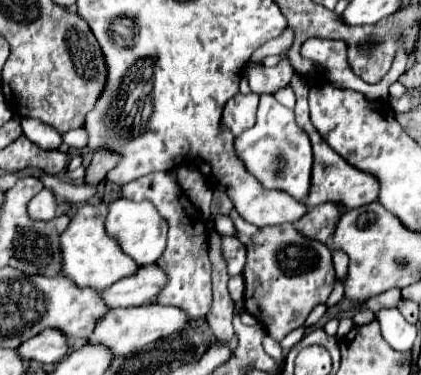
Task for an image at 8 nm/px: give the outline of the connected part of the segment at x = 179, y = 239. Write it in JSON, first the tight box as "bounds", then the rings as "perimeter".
{"bounds":[122,173,212,319],"perimeter":[[[150,173],[136,181],[130,181],[122,187],[122,197],[132,201],[148,199],[152,201],[162,217],[166,217],[168,229],[168,245],[158,263],[168,273],[168,285],[158,293],[156,301],[162,305],[178,305],[186,309],[192,319],[206,317],[212,307],[212,287],[210,287],[210,261],[208,261],[208,239],[204,233],[204,221],[200,211],[192,207],[192,203],[184,197],[180,187],[168,177],[168,173]]]}

